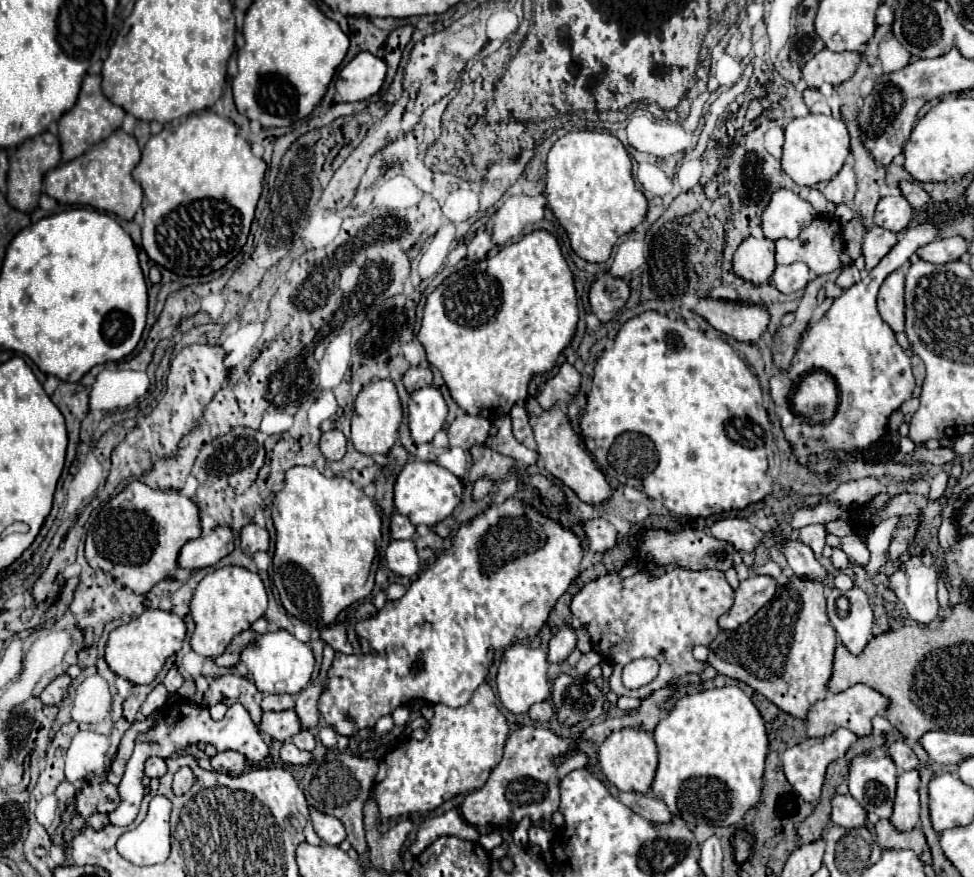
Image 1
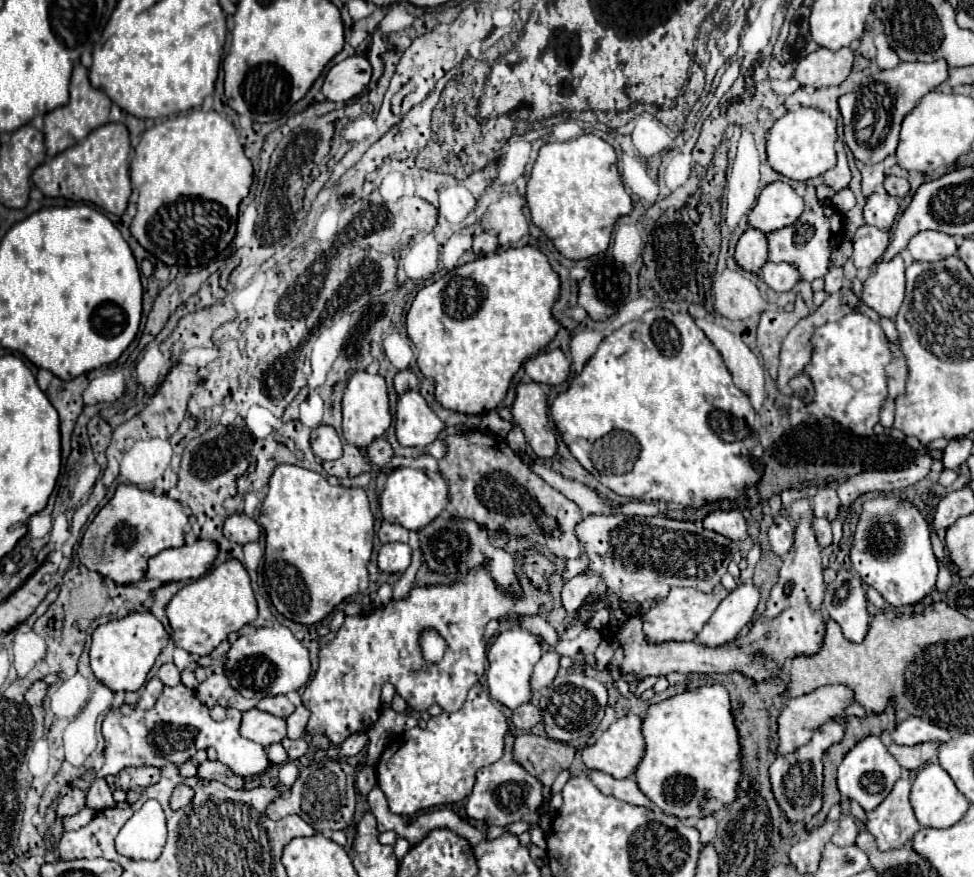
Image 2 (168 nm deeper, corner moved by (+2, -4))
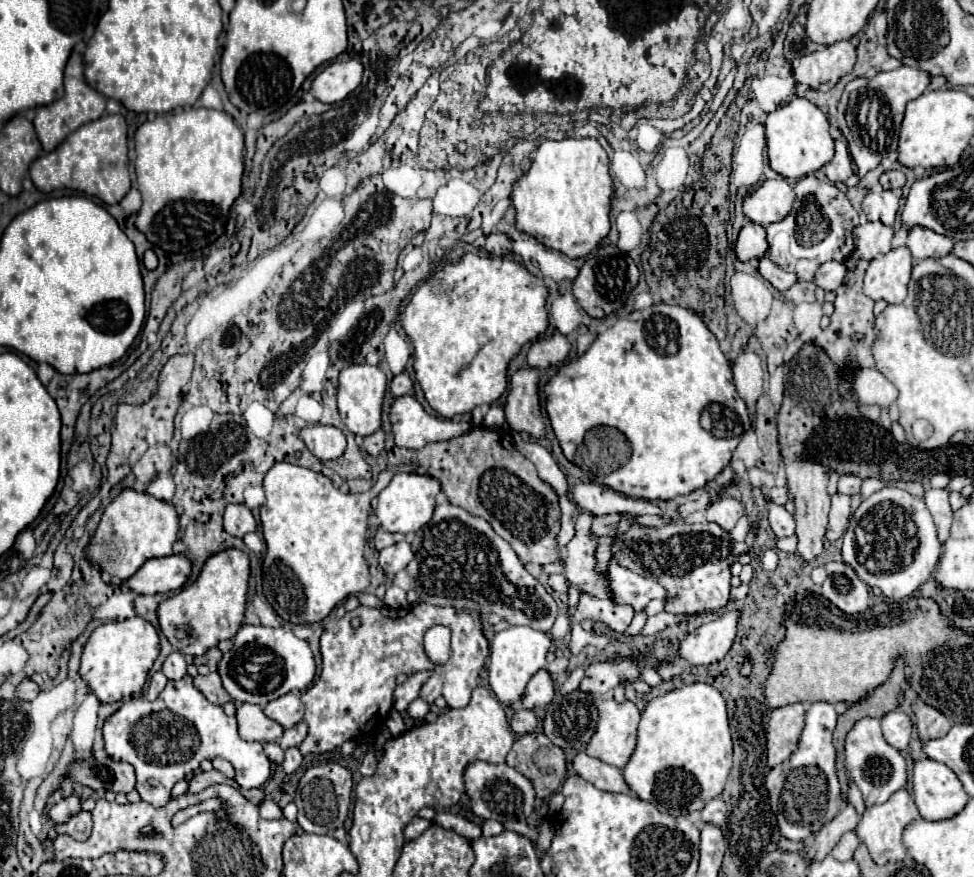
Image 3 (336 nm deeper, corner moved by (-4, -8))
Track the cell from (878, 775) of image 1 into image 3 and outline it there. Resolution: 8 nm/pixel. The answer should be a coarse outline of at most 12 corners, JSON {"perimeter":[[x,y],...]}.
{"perimeter":[[879,719],[857,721],[845,769],[867,807],[907,785],[905,759]]}

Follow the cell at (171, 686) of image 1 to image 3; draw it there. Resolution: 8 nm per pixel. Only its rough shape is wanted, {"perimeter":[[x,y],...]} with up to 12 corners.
{"perimeter":[[179,651],[163,663],[163,673],[171,681],[187,675],[187,663]]}

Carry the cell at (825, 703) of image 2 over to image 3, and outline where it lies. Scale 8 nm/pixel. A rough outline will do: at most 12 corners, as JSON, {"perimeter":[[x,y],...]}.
{"perimeter":[[807,703],[771,711],[767,763],[787,761],[799,747]]}

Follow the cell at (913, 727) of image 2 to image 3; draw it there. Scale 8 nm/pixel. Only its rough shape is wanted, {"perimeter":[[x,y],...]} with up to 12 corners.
{"perimeter":[[891,711],[881,719],[889,745],[905,751],[913,723],[907,713]]}

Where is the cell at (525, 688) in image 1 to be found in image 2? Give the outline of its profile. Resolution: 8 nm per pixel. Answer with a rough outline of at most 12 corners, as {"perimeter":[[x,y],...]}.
{"perimeter":[[499,631],[487,685],[509,709],[531,701],[529,677],[541,659],[539,635]]}

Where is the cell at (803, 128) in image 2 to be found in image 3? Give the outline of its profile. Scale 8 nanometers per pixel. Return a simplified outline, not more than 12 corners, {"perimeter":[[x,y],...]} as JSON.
{"perimeter":[[801,97],[765,121],[771,169],[801,179],[835,155],[827,115]]}

